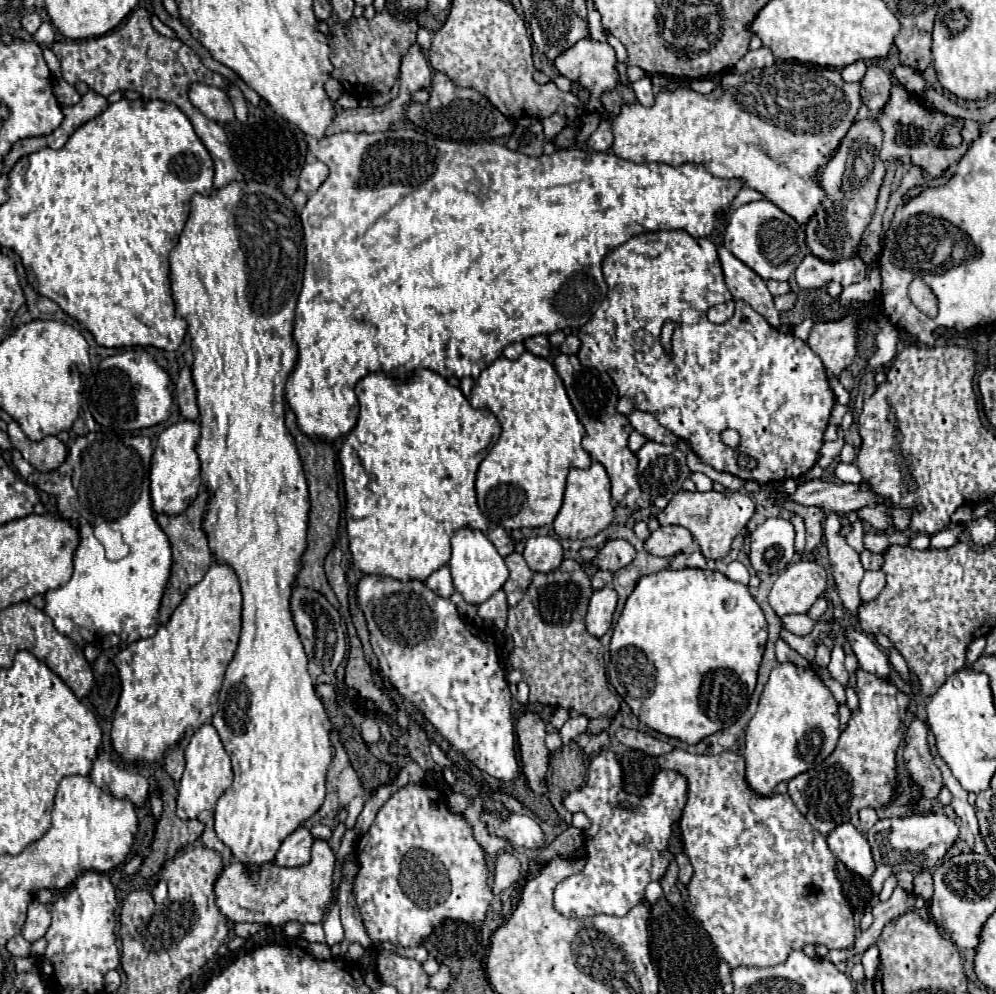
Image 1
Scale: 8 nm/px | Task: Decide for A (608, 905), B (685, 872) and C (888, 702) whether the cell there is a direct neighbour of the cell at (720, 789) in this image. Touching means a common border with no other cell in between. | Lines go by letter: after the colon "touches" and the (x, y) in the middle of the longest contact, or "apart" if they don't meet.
A: touches (687, 787)
B: touches (691, 865)
C: touches (804, 816)

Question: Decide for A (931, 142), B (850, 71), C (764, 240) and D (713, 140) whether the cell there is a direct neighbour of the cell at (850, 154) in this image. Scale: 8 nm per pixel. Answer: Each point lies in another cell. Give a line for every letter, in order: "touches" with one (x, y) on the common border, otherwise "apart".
A: touches (882, 139)
B: apart
C: touches (805, 238)
D: touches (822, 200)

